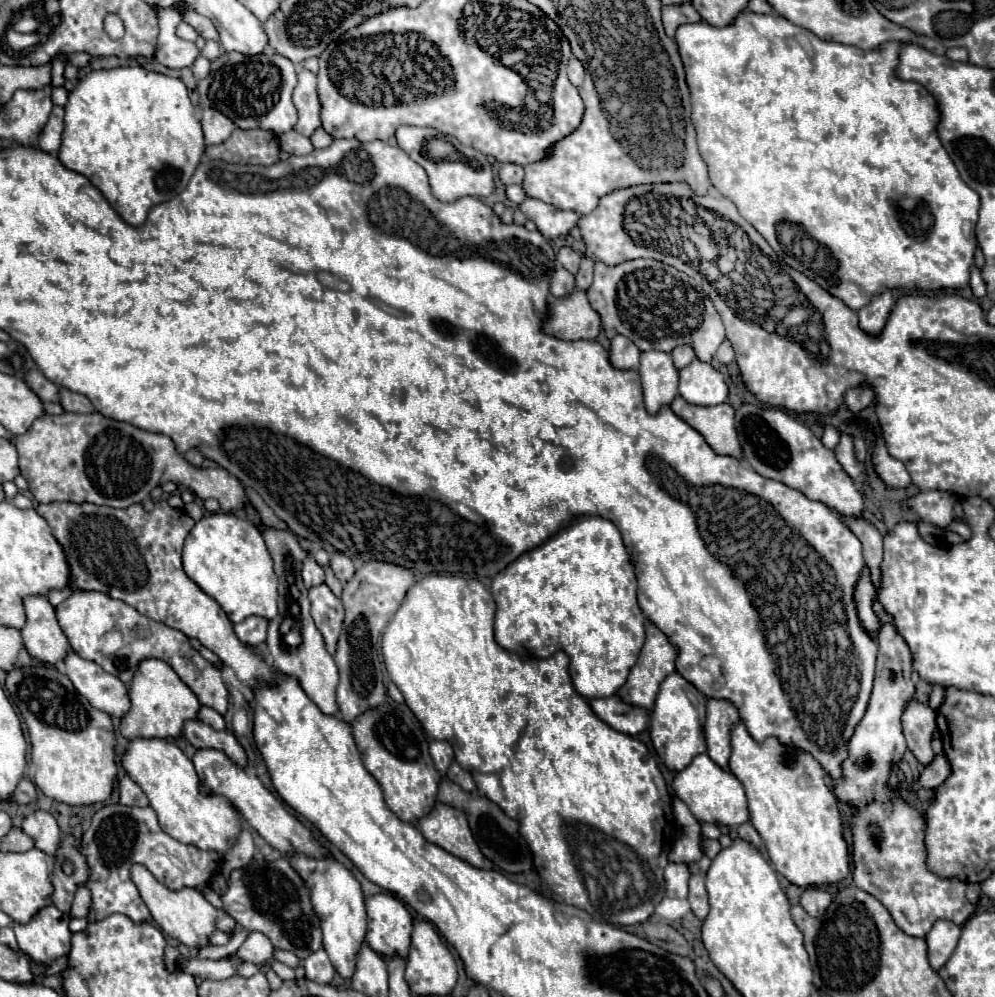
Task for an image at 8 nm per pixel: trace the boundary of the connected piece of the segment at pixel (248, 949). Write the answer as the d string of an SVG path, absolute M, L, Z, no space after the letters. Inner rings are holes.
M251 933L249 939L233 953L235 959L243 959L249 963L255 963L259 967L269 967L273 963L273 945L263 937L263 933Z

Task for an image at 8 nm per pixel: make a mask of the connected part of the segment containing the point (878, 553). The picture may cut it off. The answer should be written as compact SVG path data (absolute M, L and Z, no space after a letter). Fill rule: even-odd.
M841 515L841 519L843 519L843 523L847 523L847 527L863 543L865 565L871 569L875 585L879 585L879 565L881 565L881 559L883 559L883 537L881 537L881 533L865 517L845 517L845 515Z

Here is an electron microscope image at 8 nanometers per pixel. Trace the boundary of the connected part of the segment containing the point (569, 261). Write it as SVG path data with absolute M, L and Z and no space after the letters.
M561 247L559 253L557 253L557 261L567 269L571 271L573 275L579 271L579 261L581 261L581 255L575 253L571 247Z

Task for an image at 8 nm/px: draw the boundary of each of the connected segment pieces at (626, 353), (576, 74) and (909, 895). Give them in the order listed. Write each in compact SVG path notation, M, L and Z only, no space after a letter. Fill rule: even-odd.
M617 335L611 339L611 347L609 347L609 361L615 369L639 369L639 349L635 347L633 341L629 341L623 335Z
M573 57L573 59L569 61L567 75L569 75L569 81L571 81L575 87L579 87L579 85L583 83L583 79L585 79L585 69L583 69L583 65L581 65L579 59Z
M875 603L875 611L879 613L883 627L877 637L879 655L871 699L863 719L857 723L851 739L847 741L847 759L841 763L841 777L829 779L829 789L839 803L847 803L855 809L851 823L855 885L877 897L887 907L897 927L907 935L925 937L937 919L949 919L963 925L975 907L965 897L963 881L957 877L939 877L927 867L925 815L887 785L891 769L907 751L901 715L907 703L915 697L915 683L911 669L913 657L907 643L899 637L899 633L895 633L891 617L879 603Z

